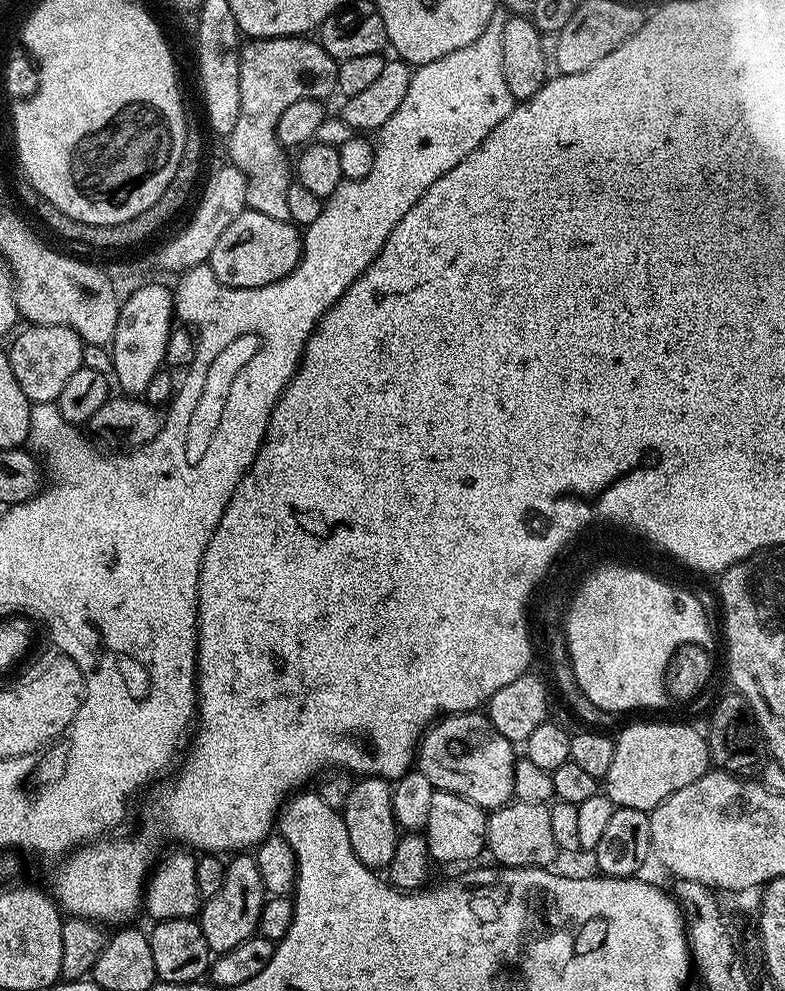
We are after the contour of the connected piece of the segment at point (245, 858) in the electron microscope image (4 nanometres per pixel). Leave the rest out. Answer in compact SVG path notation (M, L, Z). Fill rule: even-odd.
M233 855L226 863L226 879L222 881L222 890L218 890L218 894L207 897L198 913L200 929L202 934L206 934L206 942L212 947L213 953L234 950L234 946L257 935L265 899L262 874L258 874L255 855Z

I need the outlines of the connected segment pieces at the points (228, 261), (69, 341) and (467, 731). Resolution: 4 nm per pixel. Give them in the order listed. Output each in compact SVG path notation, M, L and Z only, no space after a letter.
M245 210L226 226L222 238L218 238L210 257L210 267L218 282L231 288L270 286L270 282L278 282L296 269L303 249L302 232L297 225Z
M33 324L25 329L25 332L15 333L16 341L13 342L12 348L7 349L10 370L14 370L14 378L18 378L22 394L26 394L26 398L31 400L33 405L59 401L66 381L74 375L74 370L84 367L85 342L68 326Z
M483 711L454 712L450 716L439 717L428 725L420 737L418 749L418 770L432 783L435 791L458 794L466 798L466 802L474 802L474 806L485 810L500 808L513 799L512 766L518 759L517 749L489 722Z

